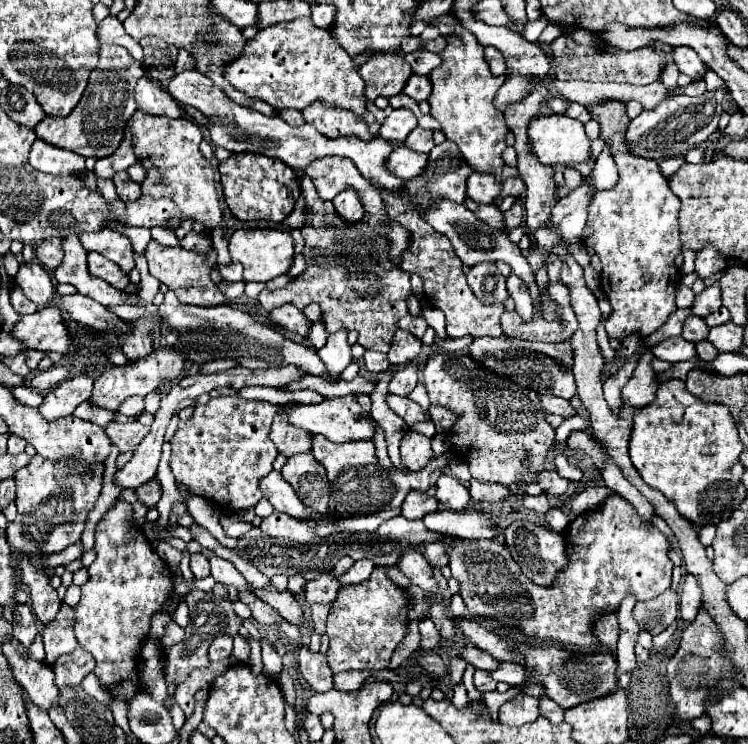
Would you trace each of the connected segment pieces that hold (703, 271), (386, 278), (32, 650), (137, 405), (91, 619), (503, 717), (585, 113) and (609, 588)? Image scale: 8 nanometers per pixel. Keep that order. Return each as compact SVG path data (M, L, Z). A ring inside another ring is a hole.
M708 245L696 255L696 275L700 281L712 279L716 273L724 271L726 265L726 259L716 251L716 247Z
M302 173L300 185L302 197L306 199L306 221L300 227L300 233L306 241L302 251L306 269L288 281L284 289L264 289L258 295L258 303L266 311L284 303L292 303L298 309L318 303L322 307L322 321L328 335L340 329L356 331L358 343L364 349L388 353L390 341L398 331L398 319L408 315L410 273L402 271L388 259L388 239L384 239L384 235L376 235L376 231L372 231L364 219L360 223L344 223L344 219L336 215L332 201L318 197L308 173Z
M40 633L32 641L32 645L26 647L26 651L28 651L28 657L32 657L36 661L44 661L44 643L42 643L42 635Z
M132 397L132 399L126 399L124 403L120 403L120 415L140 415L144 411L144 399L142 397Z
M114 501L96 525L96 561L88 567L82 599L74 607L74 635L78 645L96 659L94 675L112 699L130 705L140 691L140 647L150 635L150 621L172 595L174 579L168 563L152 549L146 535L134 527L134 511L126 501Z
M520 695L500 707L498 719L506 725L532 723L538 719L538 699L530 695Z
M570 103L568 109L566 109L566 113L568 113L570 117L574 117L574 119L580 119L582 123L586 123L586 121L592 119L590 111L588 111L584 105L578 105L578 103Z
M610 491L610 495L606 497L606 501L604 501L600 507L590 509L590 511L584 511L584 513L578 515L574 521L570 521L568 527L564 529L564 541L566 541L566 565L556 573L556 579L554 579L554 583L552 583L550 587L536 585L536 583L532 583L528 577L524 577L524 573L520 571L520 565L512 559L512 555L510 555L510 551L508 551L508 547L506 547L504 543L498 543L498 541L492 541L492 539L480 539L480 541L470 539L470 541L464 541L464 543L446 541L446 545L450 547L450 563L448 563L448 567L452 569L452 577L456 577L456 579L460 581L460 595L462 595L462 599L464 599L466 609L470 611L470 615L474 615L474 617L478 615L478 617L482 617L482 619L496 621L496 623L500 623L500 625L516 627L516 629L520 631L520 635L524 635L524 637L528 637L528 639L534 639L534 641L552 641L554 645L564 647L564 649L568 649L568 651L596 651L598 645L600 645L600 641L596 639L592 627L596 625L596 619L598 619L600 615L616 613L618 607L620 607L620 603L622 603L628 595L634 595L636 601L648 601L648 599L654 599L654 597L662 595L662 593L670 587L672 561L670 561L670 557L668 557L668 541L666 541L666 537L664 537L654 525L644 523L644 521L636 515L634 507L632 507L624 497L620 497L616 491Z

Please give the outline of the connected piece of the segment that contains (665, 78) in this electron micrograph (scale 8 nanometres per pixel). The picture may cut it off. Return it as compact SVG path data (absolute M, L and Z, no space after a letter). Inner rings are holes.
M673 55L670 63L664 67L664 71L662 71L662 83L666 85L666 89L670 91L670 95L668 97L674 97L674 91L676 91L676 87L678 87L678 83L676 83L676 73L674 73L674 69L676 69L676 65L674 65Z

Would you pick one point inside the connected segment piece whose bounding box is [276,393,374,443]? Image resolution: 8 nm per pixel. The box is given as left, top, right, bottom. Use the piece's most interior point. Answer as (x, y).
(339, 419)

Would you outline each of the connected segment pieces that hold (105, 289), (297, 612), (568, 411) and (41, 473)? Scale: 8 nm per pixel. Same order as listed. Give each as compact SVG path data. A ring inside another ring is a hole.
M68 235L62 241L62 247L64 247L64 259L54 271L58 283L72 283L78 289L78 293L88 295L102 305L122 305L126 303L126 299L132 299L136 305L144 305L138 293L124 293L88 273L86 249L82 247L78 235Z
M268 585L266 589L252 587L252 593L256 593L262 601L268 601L292 625L296 625L296 627L302 627L304 625L302 607L300 607L300 603L296 601L296 597L290 591L278 591L272 585Z
M542 395L542 397L540 397L540 403L542 403L542 409L544 409L546 413L562 415L564 419L578 415L578 411L572 407L572 403L570 403L570 401L566 401L566 399L562 399L562 397L554 397L554 395Z
M34 455L26 467L16 473L18 515L8 523L8 545L20 555L60 553L80 541L88 513L94 509L102 489L102 465L84 467L82 463L44 461Z

